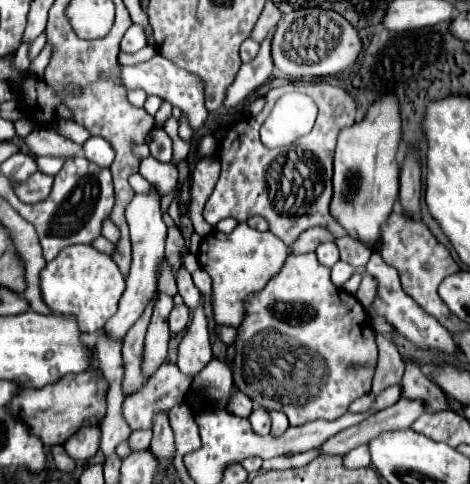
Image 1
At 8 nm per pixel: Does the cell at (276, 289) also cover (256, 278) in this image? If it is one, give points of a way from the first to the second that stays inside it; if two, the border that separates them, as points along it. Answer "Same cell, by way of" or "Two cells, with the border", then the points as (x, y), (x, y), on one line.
Two cells, with the border (244, 317), (246, 310), (244, 303), (247, 301), (247, 298), (251, 294), (260, 292), (269, 283), (269, 280), (279, 273), (285, 260), (290, 255)

